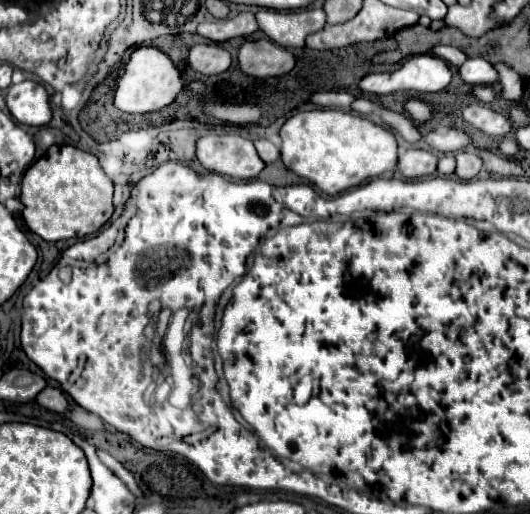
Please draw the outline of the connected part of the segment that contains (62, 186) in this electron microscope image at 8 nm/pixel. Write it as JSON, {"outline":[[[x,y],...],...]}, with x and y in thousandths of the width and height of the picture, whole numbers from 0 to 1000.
{"outline":[[[100,282],[77,309],[70,309],[51,337],[43,340],[40,360],[40,391],[47,399],[43,426],[51,442],[70,453],[85,469],[111,469],[111,465],[138,465],[138,461],[164,461],[183,453],[213,418],[213,352],[194,337],[187,313],[175,298],[153,294],[134,282]]]}

